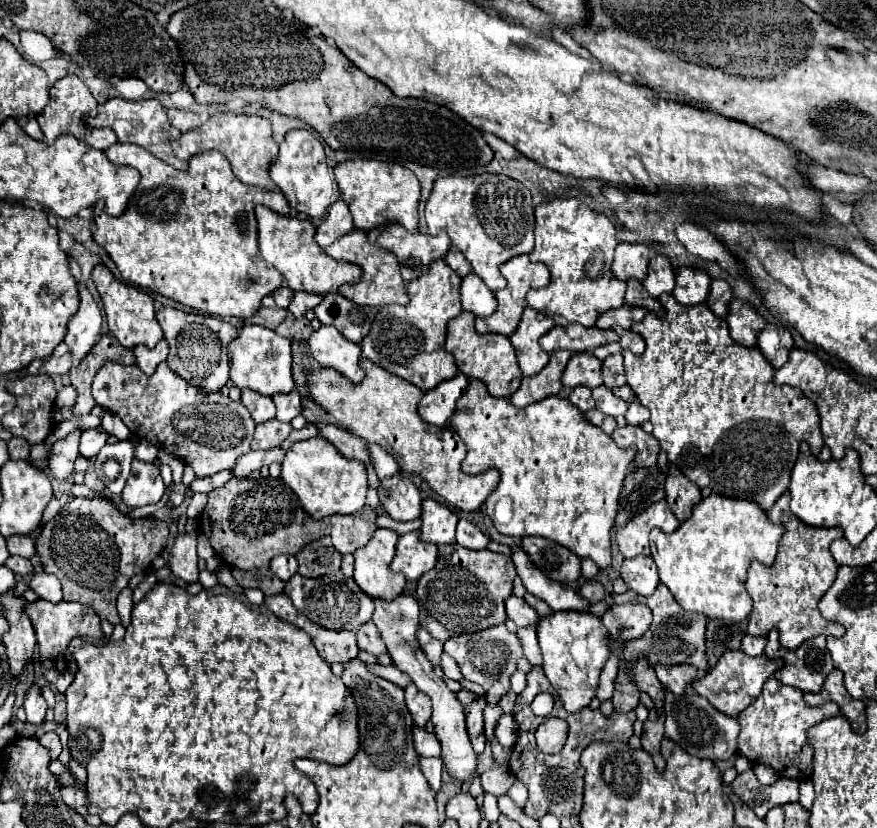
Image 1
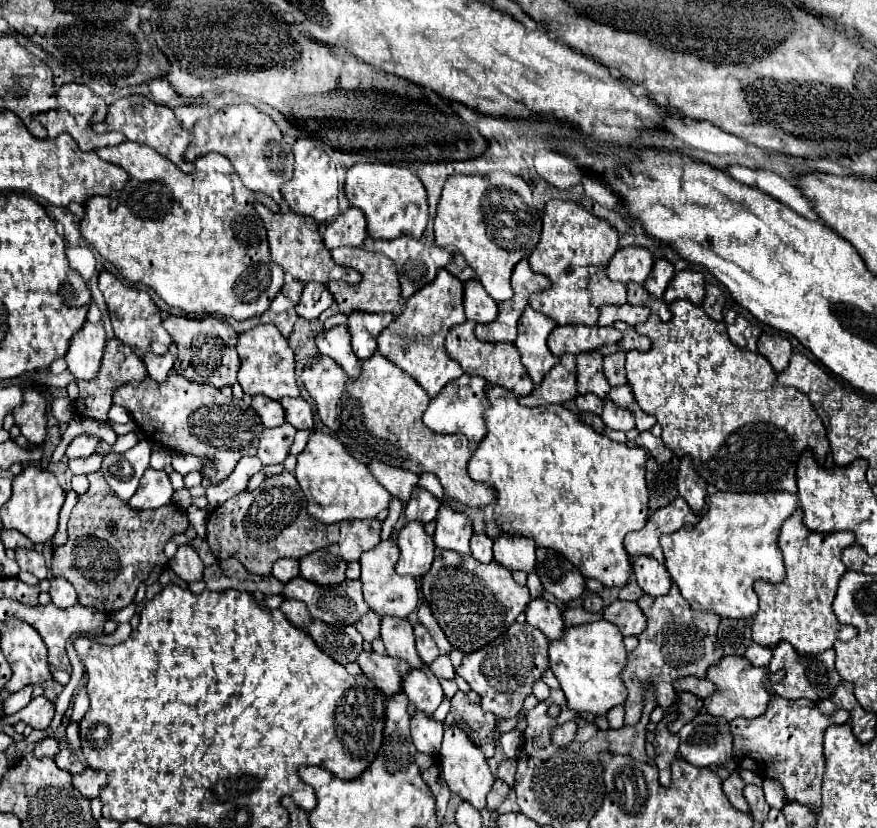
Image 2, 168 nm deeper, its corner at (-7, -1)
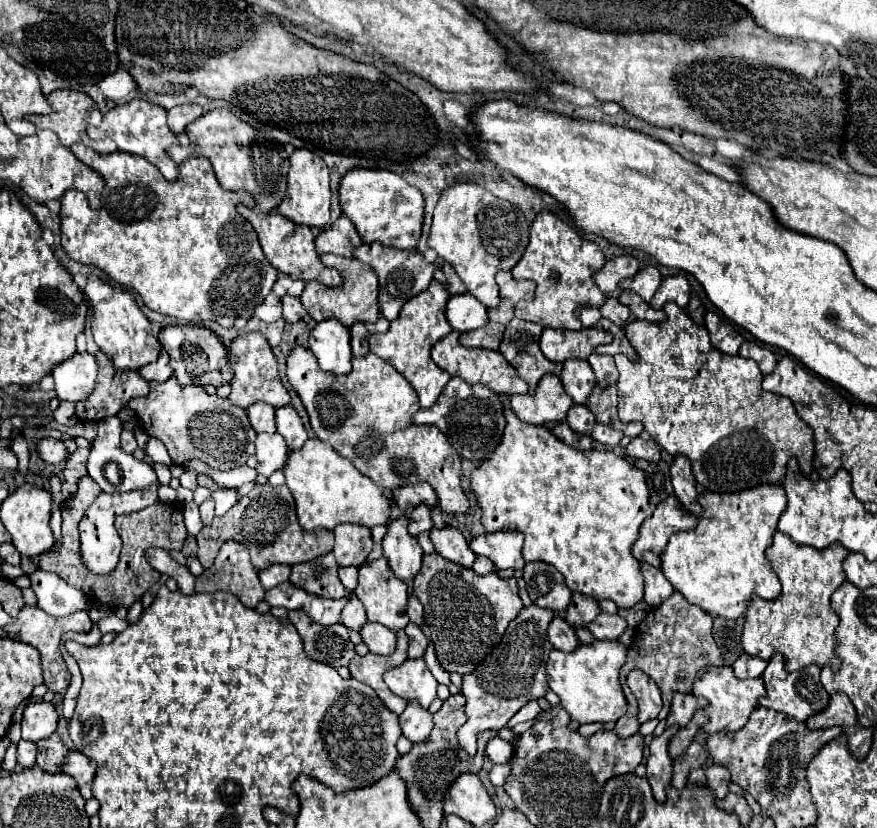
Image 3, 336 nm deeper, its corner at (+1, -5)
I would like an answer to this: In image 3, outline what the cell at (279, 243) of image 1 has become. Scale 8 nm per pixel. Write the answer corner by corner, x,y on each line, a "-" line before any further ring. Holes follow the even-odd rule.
237,205
237,211
253,225
253,229
257,231
257,237
259,237
259,243
261,243
261,249
267,257
267,261
279,271
279,273
285,273
289,277
297,277
301,281
319,281
327,287
339,287
341,285
341,275
335,271
335,269
329,269
321,263
317,251
315,251
315,235
309,227
303,227
303,225
297,225
285,217
281,217
281,213
273,211
273,213
261,213
261,211
255,211
255,209
249,209
245,205

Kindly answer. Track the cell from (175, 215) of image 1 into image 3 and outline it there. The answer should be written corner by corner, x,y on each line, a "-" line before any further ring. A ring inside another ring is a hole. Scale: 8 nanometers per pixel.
73,143
75,157
97,171
105,179
101,191
101,207
91,209
83,193
65,191
61,203
61,247
65,253
85,265
99,267
119,285
139,293
143,303
161,315
175,317
187,323
217,321
221,327
233,327
237,317
251,319
257,305
265,301
279,271
265,259
257,233
251,223
237,213
237,205
255,205
253,197
245,191
225,191
217,185
213,167
205,157
193,157
179,165
179,177
165,181
145,157
115,151
101,155
95,149

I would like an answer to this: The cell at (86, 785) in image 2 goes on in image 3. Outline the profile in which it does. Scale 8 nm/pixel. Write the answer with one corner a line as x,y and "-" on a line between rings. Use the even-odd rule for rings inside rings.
69,751
69,755
65,757
65,763
63,763
63,773
75,777
79,787
93,781
95,769
97,769
97,763
79,751

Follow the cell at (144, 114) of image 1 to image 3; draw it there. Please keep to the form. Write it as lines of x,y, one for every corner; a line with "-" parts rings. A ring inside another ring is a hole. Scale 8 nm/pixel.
135,98
121,107
111,109
109,113
105,113
100,127
87,129
87,134
91,139
97,140
98,133
103,133
109,139
113,139
121,151
145,157
151,165
155,165
161,171
161,175
167,181
177,179
179,169
177,169
175,161
167,155
167,149
173,145
173,141
177,141
177,135
167,127
167,111
161,105

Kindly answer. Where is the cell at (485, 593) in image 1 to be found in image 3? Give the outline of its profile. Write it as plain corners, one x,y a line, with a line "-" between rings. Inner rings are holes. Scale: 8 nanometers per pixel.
439,553
423,557
421,571
413,583
413,593
425,607
423,617
431,631
437,661
445,671
459,675
467,675
477,669
487,651
501,641
507,625
523,609
523,603
517,595
519,587
515,577
501,579
497,573
477,575
473,569
445,561

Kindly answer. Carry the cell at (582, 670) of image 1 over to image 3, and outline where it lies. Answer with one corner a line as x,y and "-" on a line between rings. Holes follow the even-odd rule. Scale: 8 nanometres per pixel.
595,641
573,653
553,649
547,661
547,681
561,699
561,707
577,723
617,721
627,713
627,701
619,683
619,669
625,663
627,647
619,641

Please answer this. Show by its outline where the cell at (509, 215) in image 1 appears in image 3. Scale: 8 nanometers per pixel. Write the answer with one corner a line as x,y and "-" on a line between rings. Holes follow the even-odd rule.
457,183
447,187
433,211
429,247
451,263
467,291
487,309
499,305
495,273
511,271
523,257
527,241
529,223
525,215
513,203
493,197
485,187
475,183

